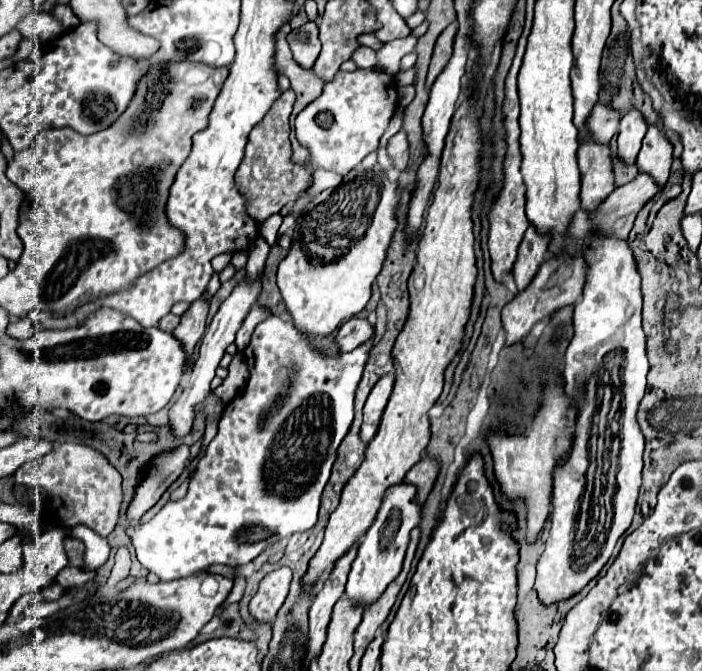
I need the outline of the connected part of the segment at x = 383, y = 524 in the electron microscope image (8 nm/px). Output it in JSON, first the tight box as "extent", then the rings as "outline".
{"extent":[346,483,422,605],"outline":[[[400,483],[394,485],[386,491],[380,511],[362,537],[358,557],[352,563],[350,575],[348,575],[348,585],[346,585],[346,597],[356,599],[356,603],[370,605],[382,591],[394,581],[394,577],[402,569],[404,553],[410,541],[410,531],[420,523],[422,517],[422,505],[416,501],[416,487],[410,483]]]}

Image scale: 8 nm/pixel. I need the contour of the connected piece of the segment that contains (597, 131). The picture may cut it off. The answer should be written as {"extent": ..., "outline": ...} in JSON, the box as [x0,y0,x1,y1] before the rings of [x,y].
{"extent":[590,103,620,143],"outline":[[[596,103],[594,115],[590,115],[590,131],[594,131],[594,137],[600,143],[608,143],[614,137],[614,133],[618,131],[618,123],[620,123],[620,113],[616,109]]]}

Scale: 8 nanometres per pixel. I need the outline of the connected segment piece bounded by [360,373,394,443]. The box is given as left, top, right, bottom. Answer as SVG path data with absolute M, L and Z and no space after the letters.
M388 373L370 391L366 405L364 405L364 423L362 423L362 429L360 429L362 441L368 443L376 435L378 425L380 425L380 417L384 413L384 407L388 403L392 387L394 387L394 373Z

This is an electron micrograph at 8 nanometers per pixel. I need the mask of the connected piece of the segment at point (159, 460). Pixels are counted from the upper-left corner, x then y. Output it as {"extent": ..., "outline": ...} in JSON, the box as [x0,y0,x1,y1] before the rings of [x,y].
{"extent":[128,445,190,521],"outline":[[[180,445],[178,449],[170,453],[162,453],[150,463],[152,471],[146,471],[146,479],[142,479],[138,487],[138,495],[134,495],[130,509],[128,509],[128,519],[138,521],[150,507],[156,505],[156,501],[162,497],[162,493],[180,477],[184,471],[184,463],[188,461],[190,449],[186,445]]]}

